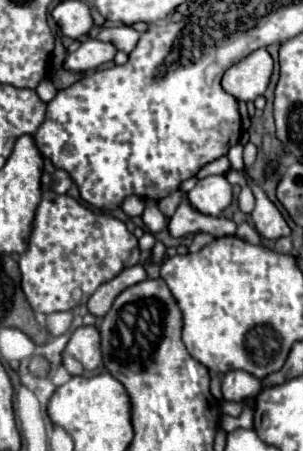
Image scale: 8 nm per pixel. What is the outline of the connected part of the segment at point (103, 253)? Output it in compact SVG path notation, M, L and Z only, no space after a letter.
M44 191L36 211L28 251L18 263L22 273L22 291L34 311L46 315L68 311L86 303L102 283L116 277L124 267L136 265L138 259L138 239L122 221L104 213L94 213L70 195Z

